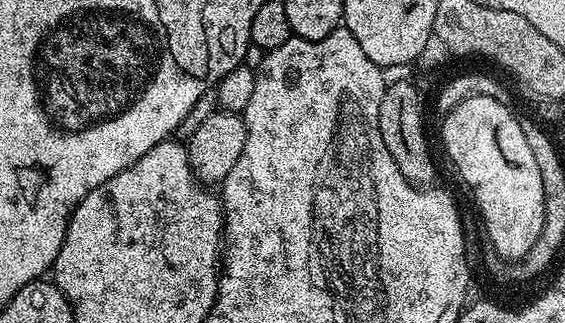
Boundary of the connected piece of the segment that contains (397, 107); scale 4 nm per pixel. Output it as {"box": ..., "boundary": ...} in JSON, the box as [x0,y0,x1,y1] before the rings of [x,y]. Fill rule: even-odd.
{"box":[378,80,436,185],"boundary":[[[402,80],[385,86],[382,105],[378,105],[378,129],[402,177],[417,185],[428,185],[436,175],[436,163],[428,152],[428,135],[424,132],[424,103],[420,99],[423,99],[422,93],[416,88],[415,82]]]}

